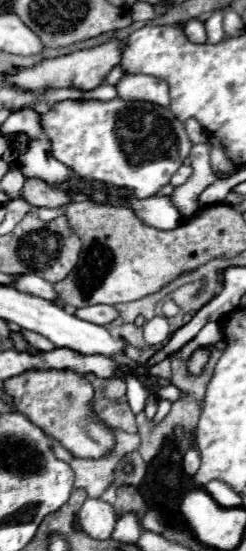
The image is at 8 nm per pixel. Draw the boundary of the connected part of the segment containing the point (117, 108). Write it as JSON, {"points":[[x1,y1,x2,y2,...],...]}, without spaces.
{"points":[[121,98,109,102,65,100,53,104,51,112,41,116,41,124,53,142,53,156,57,160,73,168,85,180,101,180,113,188,129,188,137,198,153,196,163,186,167,186,193,146,183,122,177,120,169,108,161,108,149,102,125,102]]}

